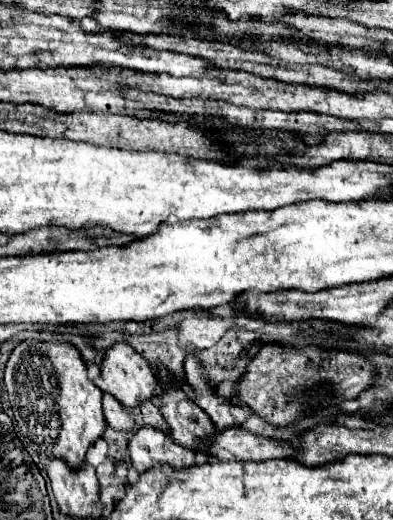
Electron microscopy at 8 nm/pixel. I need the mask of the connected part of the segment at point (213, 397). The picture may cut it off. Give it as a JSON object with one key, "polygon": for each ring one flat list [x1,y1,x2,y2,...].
{"polygon":[[186,354,184,358,184,370,186,370,186,380,194,392,194,402,212,418,212,422,218,428,230,428,238,426,248,418,248,408,232,404,232,400,224,398,218,394,216,386,210,386,206,382,206,370,198,366,198,358,192,354]]}

